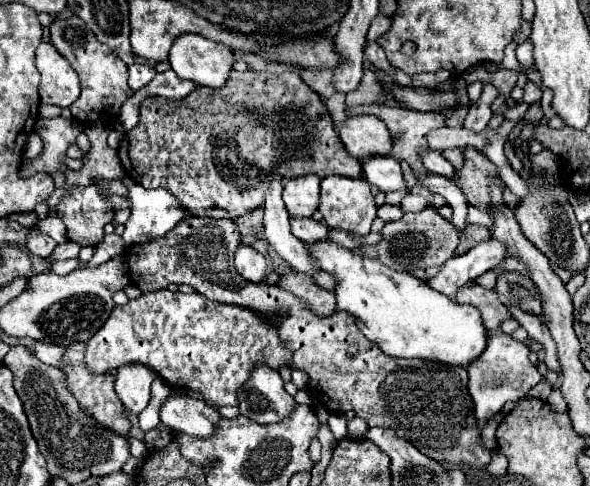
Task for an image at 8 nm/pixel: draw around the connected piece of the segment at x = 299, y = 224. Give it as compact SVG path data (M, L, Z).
M291 218L291 232L305 244L317 244L329 240L329 230L325 224L313 218Z

